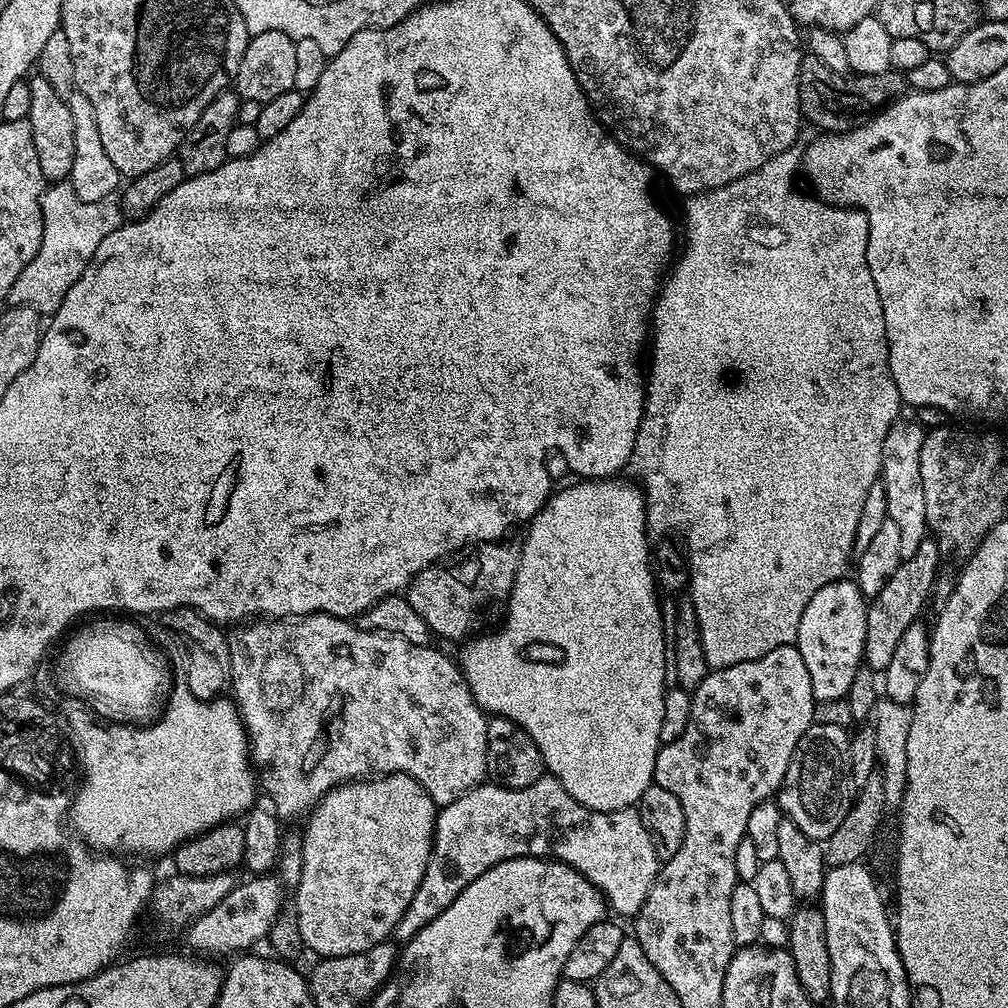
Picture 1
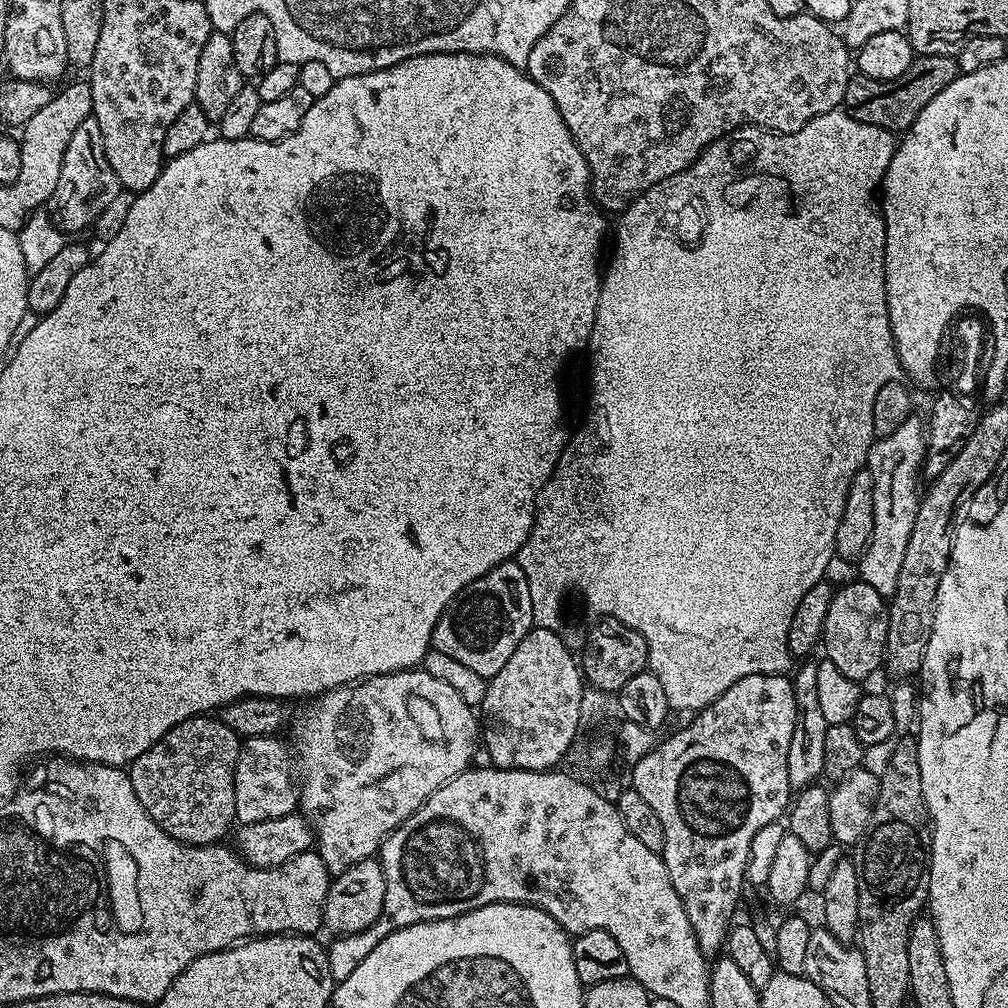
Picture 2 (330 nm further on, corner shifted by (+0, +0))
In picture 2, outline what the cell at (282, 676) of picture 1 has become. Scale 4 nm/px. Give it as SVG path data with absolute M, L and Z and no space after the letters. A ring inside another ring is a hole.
M423 670L391 672L385 676L374 676L359 681L355 686L333 688L331 692L325 692L315 697L309 704L312 705L305 710L304 717L296 725L294 725L295 723L291 725L291 728L293 727L291 743L294 745L295 759L298 761L298 772L302 777L298 784L298 808L311 824L315 847L318 849L326 870L333 877L342 875L346 870L350 870L350 866L354 866L358 862L373 859L379 853L384 839L403 820L413 816L435 792L449 784L455 776L459 776L461 772L467 772L473 763L472 755L476 752L476 744L478 748L478 741L482 736L482 728L478 723L478 716L473 705L462 702L461 696L458 695L458 690L454 690L454 686L434 678L429 672Z

